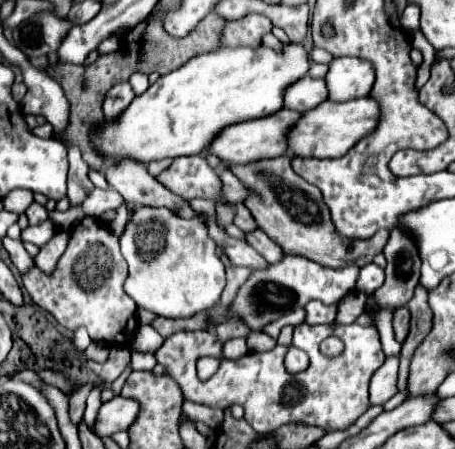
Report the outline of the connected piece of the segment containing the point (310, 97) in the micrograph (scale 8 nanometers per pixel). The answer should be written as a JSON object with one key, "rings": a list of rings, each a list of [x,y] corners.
{"rings":[[[304,76],[302,80],[294,82],[286,94],[284,94],[284,106],[292,108],[296,112],[308,112],[316,108],[320,102],[328,98],[328,88],[326,82],[320,78],[310,78]]]}

